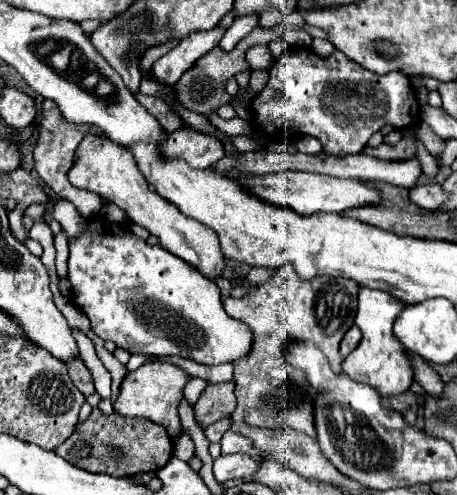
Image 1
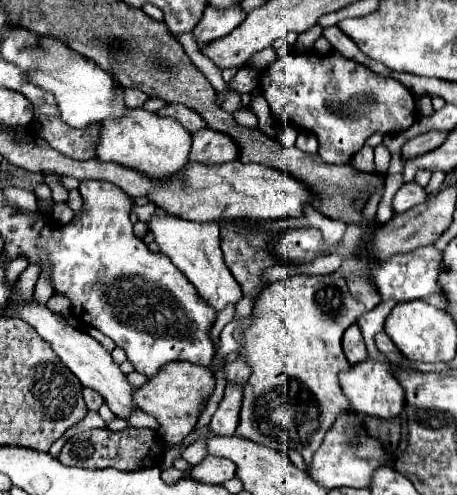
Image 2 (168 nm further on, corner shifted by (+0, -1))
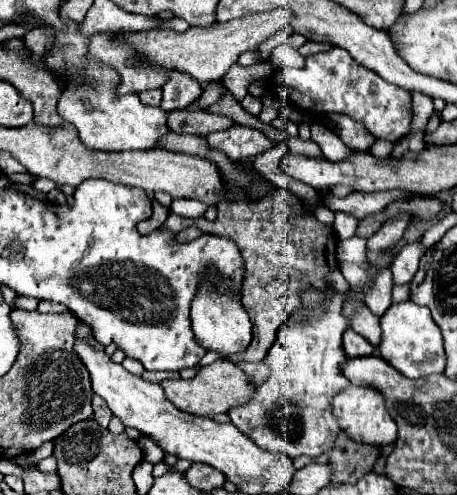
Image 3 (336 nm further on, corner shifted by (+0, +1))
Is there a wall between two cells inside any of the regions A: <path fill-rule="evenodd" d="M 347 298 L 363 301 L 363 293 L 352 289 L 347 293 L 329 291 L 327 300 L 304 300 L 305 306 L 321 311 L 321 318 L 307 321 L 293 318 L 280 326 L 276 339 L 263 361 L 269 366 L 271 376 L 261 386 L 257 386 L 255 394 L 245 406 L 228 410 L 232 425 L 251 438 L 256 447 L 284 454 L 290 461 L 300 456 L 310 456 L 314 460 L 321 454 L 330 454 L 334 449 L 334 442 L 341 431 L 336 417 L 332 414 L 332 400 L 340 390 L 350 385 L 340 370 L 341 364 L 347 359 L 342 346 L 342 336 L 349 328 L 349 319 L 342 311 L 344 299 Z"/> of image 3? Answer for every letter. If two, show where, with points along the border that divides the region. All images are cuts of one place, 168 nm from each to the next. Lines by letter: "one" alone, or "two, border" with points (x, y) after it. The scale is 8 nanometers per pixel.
A: one

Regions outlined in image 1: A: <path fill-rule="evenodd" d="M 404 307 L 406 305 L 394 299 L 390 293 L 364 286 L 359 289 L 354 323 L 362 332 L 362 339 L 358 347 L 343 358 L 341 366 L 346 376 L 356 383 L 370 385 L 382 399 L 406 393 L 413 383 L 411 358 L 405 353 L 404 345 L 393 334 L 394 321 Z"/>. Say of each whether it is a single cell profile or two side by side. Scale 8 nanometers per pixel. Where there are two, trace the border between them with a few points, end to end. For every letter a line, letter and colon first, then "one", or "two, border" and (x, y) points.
A: one

